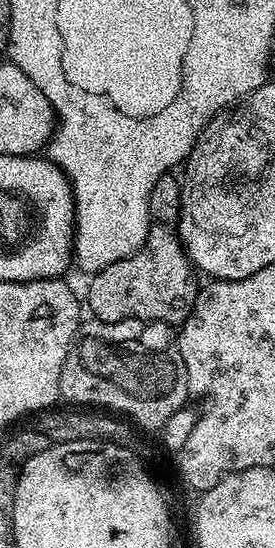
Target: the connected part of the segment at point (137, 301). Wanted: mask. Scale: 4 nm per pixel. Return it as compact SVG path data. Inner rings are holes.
M173 173L160 176L150 193L150 212L157 220L151 221L150 231L146 243L135 254L124 260L116 260L116 264L108 264L108 268L97 271L90 282L90 287L84 294L84 302L90 305L90 310L99 322L123 322L129 318L136 318L139 322L165 322L167 324L181 324L185 322L194 301L198 298L200 282L194 279L195 267L183 246L183 239L176 229L178 215L182 208L182 183Z

